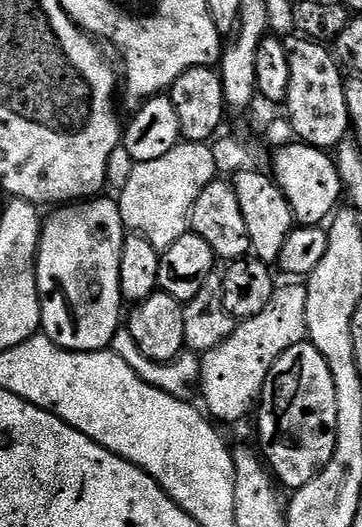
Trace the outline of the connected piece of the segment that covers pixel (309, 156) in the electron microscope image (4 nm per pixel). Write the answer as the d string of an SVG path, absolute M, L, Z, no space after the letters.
M300 141L280 146L274 153L276 155L273 176L275 182L281 187L296 222L300 226L322 226L336 212L340 204L338 203L339 197L341 201L345 193L332 154L326 150L313 148L312 145L305 145Z

